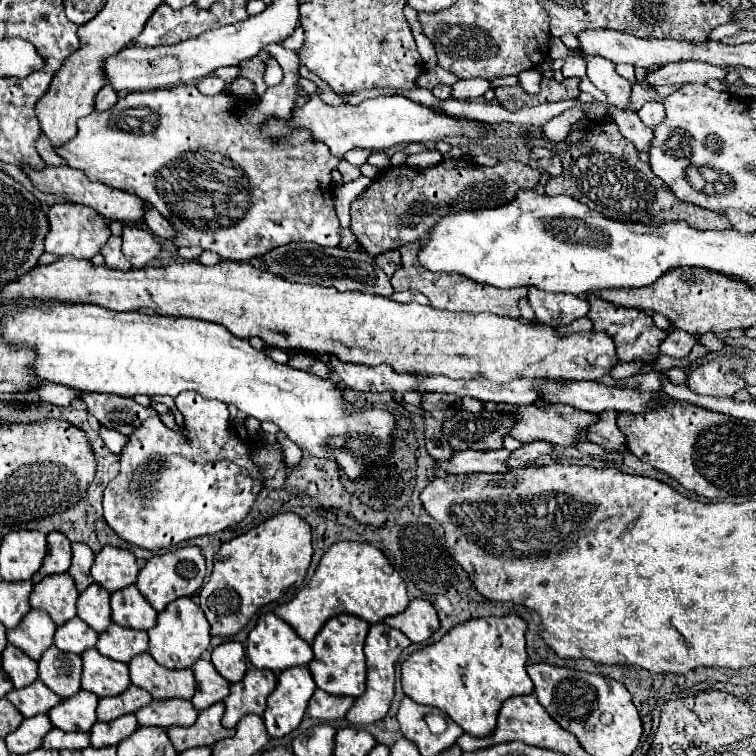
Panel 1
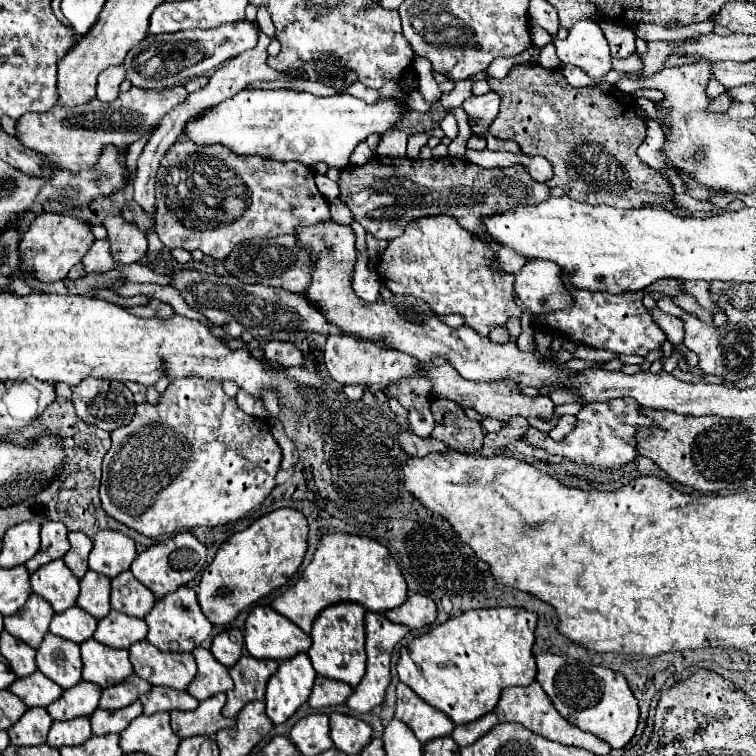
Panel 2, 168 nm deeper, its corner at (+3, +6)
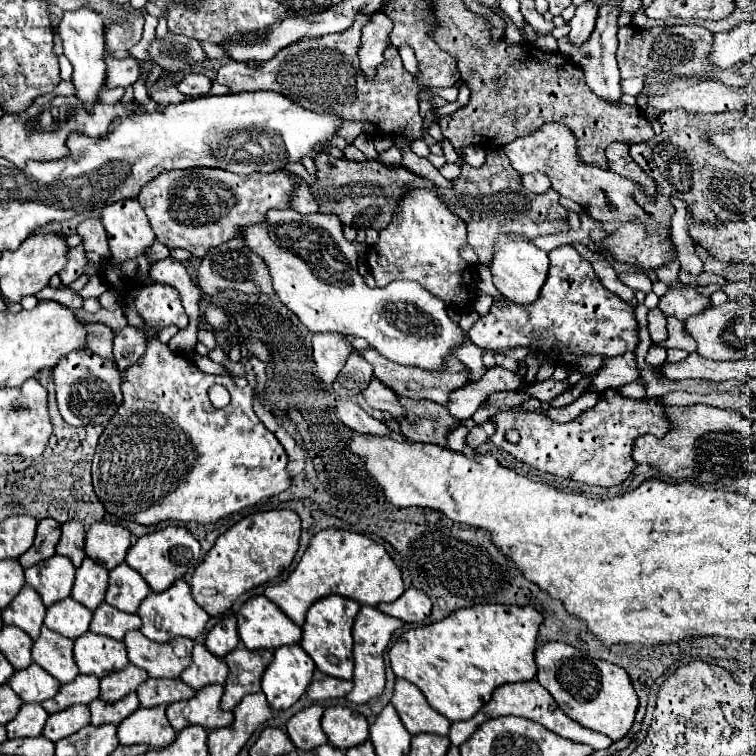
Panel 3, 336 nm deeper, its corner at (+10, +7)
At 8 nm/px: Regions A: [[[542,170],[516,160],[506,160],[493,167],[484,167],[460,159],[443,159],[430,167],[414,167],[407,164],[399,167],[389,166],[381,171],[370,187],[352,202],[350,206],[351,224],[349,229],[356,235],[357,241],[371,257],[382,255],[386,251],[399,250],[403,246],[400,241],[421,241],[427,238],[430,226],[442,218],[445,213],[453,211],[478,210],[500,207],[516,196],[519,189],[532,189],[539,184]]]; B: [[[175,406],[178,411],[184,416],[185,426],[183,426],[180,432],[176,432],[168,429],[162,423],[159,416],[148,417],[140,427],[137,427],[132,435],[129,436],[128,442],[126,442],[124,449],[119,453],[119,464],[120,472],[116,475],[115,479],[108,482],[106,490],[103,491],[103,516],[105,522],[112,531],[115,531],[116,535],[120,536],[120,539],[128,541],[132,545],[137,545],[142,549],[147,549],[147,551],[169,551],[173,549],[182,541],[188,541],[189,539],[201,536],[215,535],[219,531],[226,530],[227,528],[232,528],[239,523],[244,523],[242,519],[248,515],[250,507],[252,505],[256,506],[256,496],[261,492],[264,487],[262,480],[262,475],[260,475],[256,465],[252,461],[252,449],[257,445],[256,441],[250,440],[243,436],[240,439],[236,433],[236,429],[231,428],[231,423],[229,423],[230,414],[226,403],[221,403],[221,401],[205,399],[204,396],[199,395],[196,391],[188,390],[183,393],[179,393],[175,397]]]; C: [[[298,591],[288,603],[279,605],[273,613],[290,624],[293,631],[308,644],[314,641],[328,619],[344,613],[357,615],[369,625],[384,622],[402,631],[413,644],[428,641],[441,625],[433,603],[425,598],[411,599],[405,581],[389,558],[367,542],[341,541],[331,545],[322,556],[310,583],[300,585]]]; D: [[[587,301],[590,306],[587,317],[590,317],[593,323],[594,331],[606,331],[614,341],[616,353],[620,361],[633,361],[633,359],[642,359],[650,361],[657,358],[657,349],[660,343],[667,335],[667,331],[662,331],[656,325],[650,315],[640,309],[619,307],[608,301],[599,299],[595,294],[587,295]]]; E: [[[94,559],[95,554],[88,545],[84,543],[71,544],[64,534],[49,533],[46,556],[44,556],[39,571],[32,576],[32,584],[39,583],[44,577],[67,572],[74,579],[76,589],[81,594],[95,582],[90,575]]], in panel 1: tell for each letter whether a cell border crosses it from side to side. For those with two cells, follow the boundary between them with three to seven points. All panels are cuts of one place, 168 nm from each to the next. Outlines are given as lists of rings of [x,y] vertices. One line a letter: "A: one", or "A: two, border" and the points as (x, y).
A: one
B: one
C: two, border (412, 599), (403, 611), (392, 614), (383, 621)
D: one
E: two, border (71, 544), (70, 564), (67, 572)

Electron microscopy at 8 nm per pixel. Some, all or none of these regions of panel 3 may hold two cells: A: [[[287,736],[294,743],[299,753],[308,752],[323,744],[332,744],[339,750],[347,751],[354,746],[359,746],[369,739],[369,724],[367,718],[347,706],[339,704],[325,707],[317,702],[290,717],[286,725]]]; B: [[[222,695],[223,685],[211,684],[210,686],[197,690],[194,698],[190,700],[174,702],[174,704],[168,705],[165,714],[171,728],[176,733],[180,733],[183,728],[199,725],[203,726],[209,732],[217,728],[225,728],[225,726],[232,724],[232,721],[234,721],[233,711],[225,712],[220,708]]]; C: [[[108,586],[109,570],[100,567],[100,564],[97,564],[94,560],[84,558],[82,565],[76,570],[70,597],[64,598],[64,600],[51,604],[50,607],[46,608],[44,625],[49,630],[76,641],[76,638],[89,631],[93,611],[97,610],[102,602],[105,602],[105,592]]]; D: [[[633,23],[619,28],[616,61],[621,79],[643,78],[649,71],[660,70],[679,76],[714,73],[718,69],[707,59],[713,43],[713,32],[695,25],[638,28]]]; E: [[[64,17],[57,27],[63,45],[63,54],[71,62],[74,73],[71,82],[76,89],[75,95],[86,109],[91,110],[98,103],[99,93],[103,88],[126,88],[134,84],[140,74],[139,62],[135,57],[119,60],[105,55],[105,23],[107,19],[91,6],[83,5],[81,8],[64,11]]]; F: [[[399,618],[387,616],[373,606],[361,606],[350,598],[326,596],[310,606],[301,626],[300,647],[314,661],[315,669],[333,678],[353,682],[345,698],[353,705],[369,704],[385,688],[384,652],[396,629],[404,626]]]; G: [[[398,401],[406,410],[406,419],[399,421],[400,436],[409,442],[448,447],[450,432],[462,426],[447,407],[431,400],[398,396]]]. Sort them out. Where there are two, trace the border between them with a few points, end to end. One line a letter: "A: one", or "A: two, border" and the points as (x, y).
A: two, border (325, 707), (320, 719), (320, 725), (328, 742)
B: one
C: two, border (70, 597), (73, 597), (92, 611)
D: one
E: two, border (106, 56), (104, 58), (105, 71), (102, 81), (105, 87)
F: two, border (361, 606), (357, 611), (351, 628), (352, 680)
G: one

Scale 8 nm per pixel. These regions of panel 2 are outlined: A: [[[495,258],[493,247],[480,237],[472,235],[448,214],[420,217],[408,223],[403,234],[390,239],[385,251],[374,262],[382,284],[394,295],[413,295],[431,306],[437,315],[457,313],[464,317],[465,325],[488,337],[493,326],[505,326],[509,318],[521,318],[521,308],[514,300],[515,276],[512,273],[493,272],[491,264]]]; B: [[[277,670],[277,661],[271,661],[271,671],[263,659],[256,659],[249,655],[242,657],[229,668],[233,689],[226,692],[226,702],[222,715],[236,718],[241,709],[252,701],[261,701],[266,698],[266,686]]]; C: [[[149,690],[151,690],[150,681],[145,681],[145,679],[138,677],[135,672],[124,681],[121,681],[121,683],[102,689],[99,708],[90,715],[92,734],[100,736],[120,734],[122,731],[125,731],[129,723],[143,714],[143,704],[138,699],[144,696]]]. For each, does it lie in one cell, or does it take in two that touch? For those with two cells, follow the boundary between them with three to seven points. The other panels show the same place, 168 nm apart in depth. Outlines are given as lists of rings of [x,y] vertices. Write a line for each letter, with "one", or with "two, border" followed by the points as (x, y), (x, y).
A: one
B: one
C: two, border (137, 701), (135, 700), (122, 708), (99, 708)

